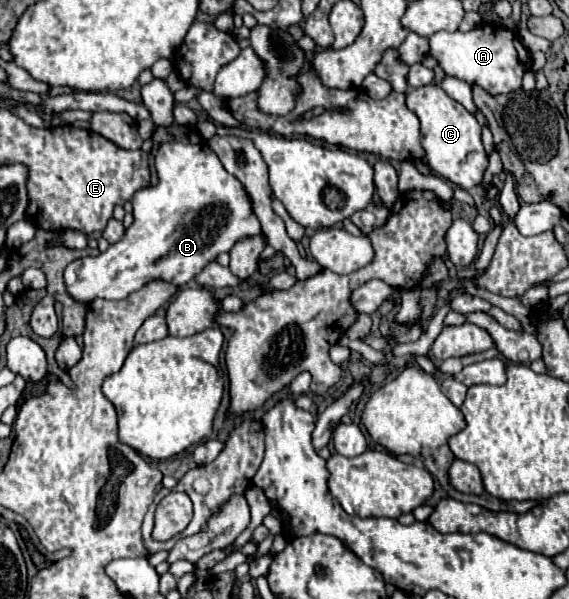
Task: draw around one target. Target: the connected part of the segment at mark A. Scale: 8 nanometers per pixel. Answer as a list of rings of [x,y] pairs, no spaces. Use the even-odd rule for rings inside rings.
[[[480,24],[470,32],[438,32],[430,36],[430,56],[440,62],[448,76],[478,84],[492,96],[518,90],[524,72],[530,70],[530,54],[518,40],[518,34],[498,24]]]

